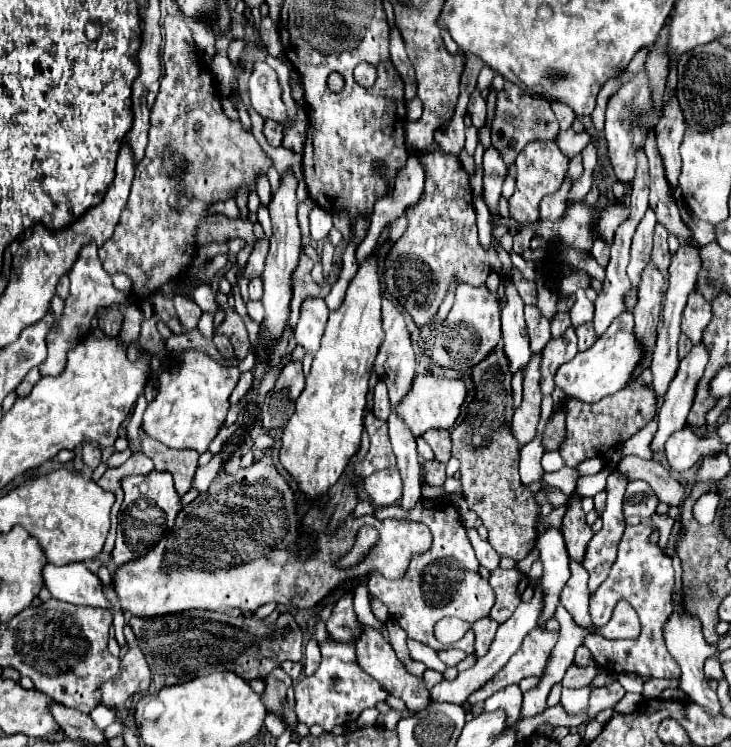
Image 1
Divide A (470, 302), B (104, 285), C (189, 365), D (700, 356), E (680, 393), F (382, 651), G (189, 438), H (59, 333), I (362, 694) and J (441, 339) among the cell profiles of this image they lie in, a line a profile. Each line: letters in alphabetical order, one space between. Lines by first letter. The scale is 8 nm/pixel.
A J
B H
C G
D E
F
I

